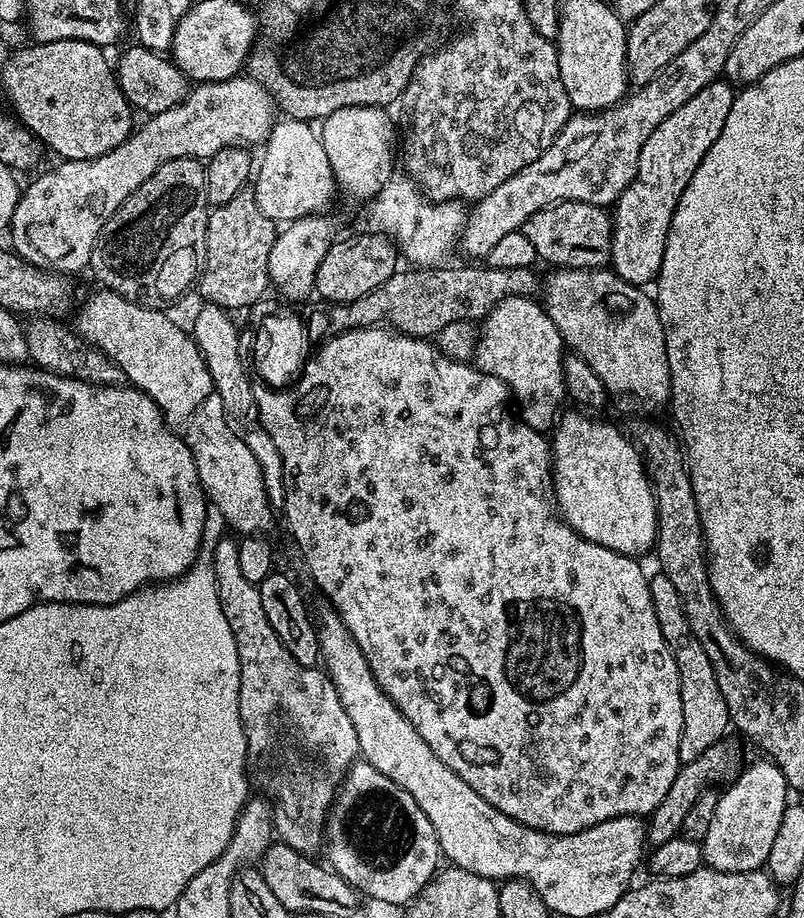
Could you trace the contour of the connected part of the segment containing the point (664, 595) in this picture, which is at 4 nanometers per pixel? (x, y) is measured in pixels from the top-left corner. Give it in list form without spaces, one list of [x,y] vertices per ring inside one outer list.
[[[656,574],[649,579],[648,585],[658,626],[662,626],[662,638],[666,646],[670,646],[670,654],[674,654],[674,662],[678,662],[678,674],[682,686],[682,738],[678,742],[678,754],[681,764],[689,764],[694,762],[694,758],[699,758],[705,750],[710,750],[710,746],[725,739],[727,732],[724,731],[729,731],[730,728],[726,698],[722,698],[722,690],[718,690],[718,678],[714,678],[714,666],[710,658],[706,658],[706,650],[702,650],[702,642],[694,638],[694,630],[690,630],[690,622],[682,606],[682,598],[678,590],[674,590],[670,578]]]

